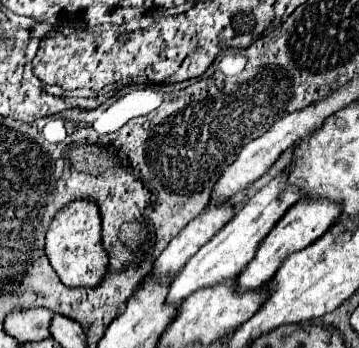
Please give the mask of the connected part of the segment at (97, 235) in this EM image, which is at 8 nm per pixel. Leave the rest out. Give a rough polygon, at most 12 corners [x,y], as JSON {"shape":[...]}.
{"shape":[[72,202],[46,234],[46,256],[68,288],[108,270],[100,212]]}

